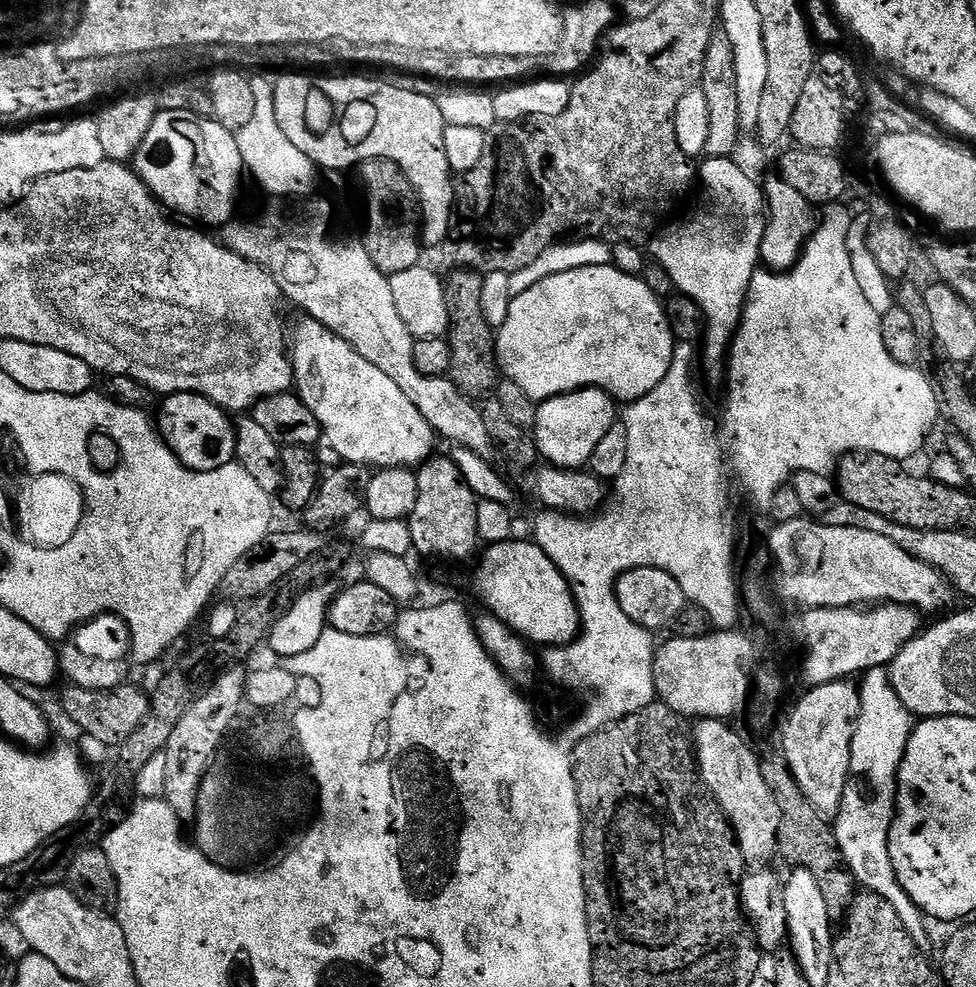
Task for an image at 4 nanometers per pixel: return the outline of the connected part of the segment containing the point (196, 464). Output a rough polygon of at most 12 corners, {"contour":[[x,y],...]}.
{"contour":[[193,392],[163,397],[158,434],[192,472],[236,458],[233,417]]}

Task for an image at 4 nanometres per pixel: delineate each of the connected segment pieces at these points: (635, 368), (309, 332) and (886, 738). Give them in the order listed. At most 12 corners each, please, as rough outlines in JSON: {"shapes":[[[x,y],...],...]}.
{"shapes":[[[606,266],[512,298],[496,361],[535,402],[650,394],[677,339]],[[322,322],[290,332],[294,391],[345,464],[411,468],[438,437]],[[884,668],[858,687],[836,841],[910,938],[925,915],[888,849],[914,717]]]}

